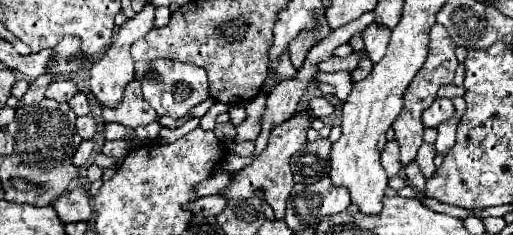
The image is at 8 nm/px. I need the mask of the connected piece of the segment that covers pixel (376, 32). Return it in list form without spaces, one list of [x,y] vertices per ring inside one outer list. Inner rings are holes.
[[[378,27],[378,29],[364,29],[362,31],[362,39],[368,51],[368,57],[374,61],[380,61],[386,53],[386,45],[390,39],[390,29],[386,27]]]

